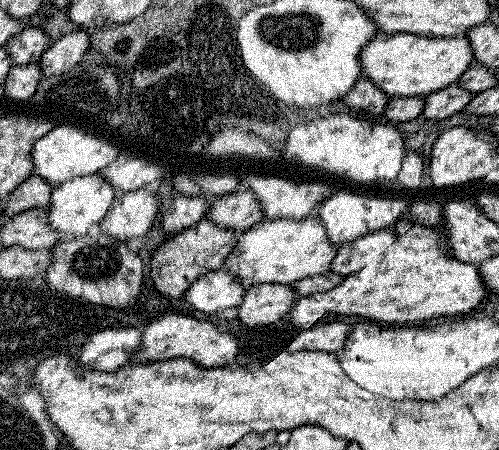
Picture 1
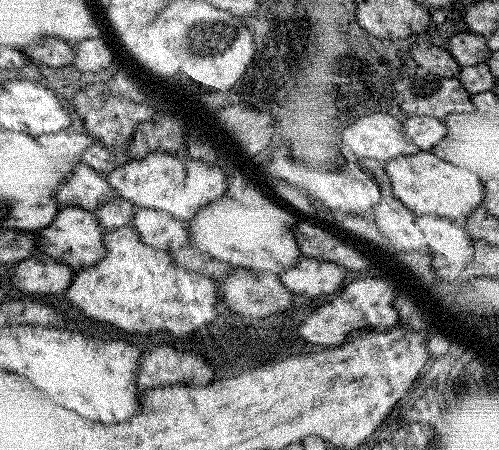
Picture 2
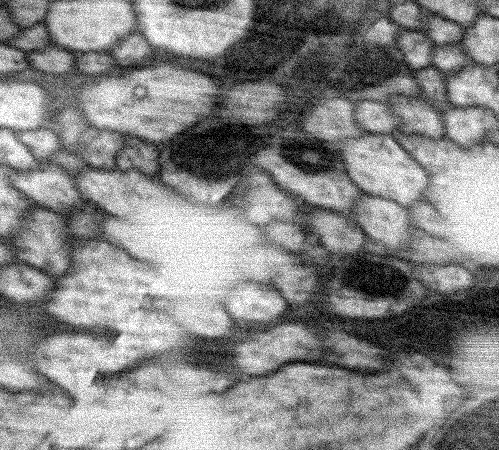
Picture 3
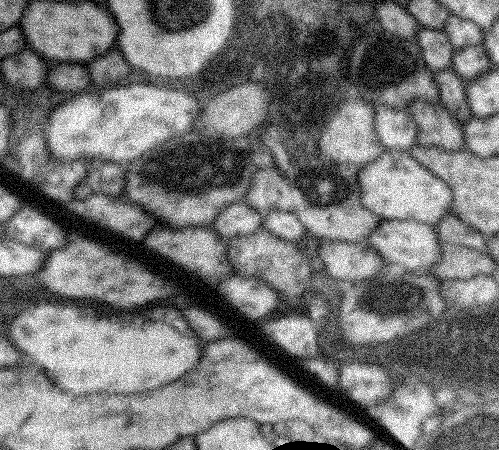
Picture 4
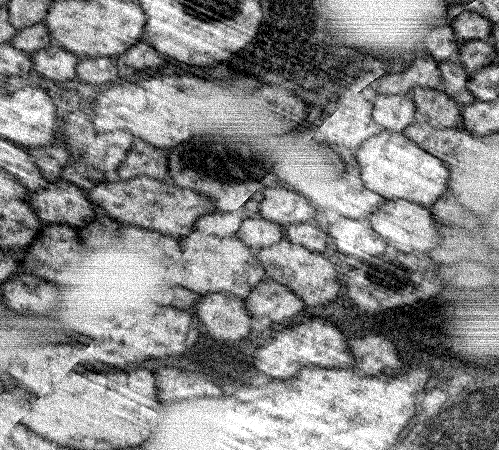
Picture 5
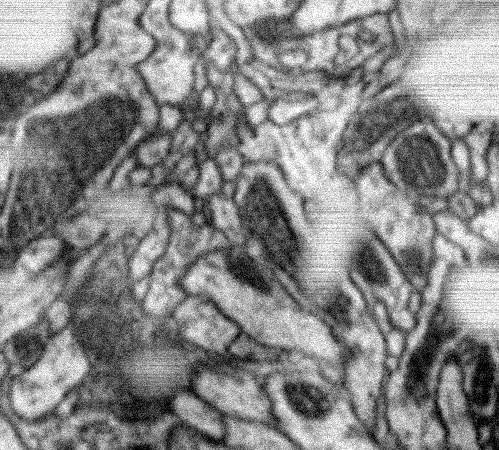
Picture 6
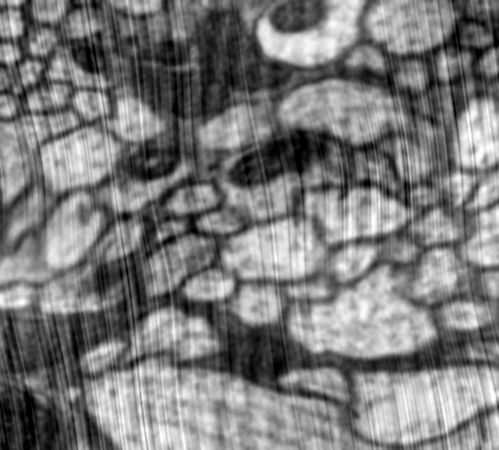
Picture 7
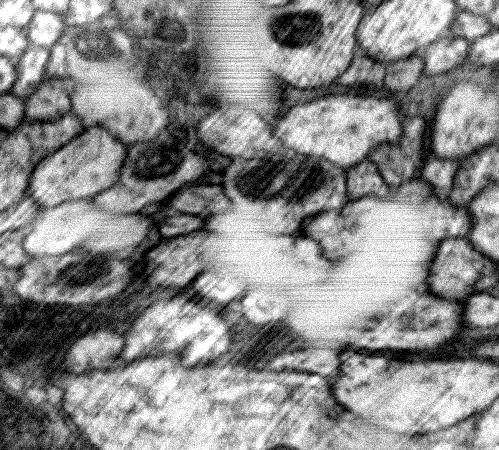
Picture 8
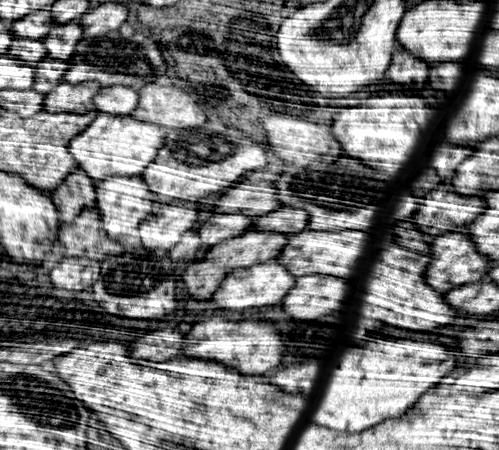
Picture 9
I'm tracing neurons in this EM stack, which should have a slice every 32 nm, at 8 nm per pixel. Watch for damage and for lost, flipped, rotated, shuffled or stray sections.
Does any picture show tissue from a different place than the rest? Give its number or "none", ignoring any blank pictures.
6

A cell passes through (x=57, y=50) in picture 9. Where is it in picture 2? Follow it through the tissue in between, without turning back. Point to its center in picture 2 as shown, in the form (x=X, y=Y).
(x=476, y=77)

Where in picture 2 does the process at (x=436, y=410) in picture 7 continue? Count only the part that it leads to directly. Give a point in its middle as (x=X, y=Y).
(x=87, y=379)

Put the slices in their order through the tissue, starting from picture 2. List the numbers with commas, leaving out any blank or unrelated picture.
2, 7, 8, 5, 1, 4, 3, 9

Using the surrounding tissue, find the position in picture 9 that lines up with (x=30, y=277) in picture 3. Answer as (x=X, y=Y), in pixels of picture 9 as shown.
(x=464, y=294)

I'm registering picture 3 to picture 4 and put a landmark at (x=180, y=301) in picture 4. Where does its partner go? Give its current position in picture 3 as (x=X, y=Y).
(x=162, y=361)

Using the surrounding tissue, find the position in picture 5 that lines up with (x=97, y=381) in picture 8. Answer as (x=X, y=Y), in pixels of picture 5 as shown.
(x=377, y=387)

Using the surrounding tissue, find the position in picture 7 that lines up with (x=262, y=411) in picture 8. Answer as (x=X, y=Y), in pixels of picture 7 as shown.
(x=266, y=430)

